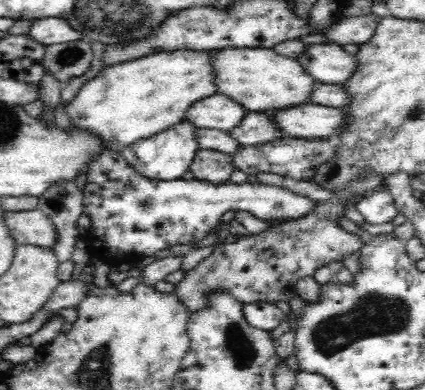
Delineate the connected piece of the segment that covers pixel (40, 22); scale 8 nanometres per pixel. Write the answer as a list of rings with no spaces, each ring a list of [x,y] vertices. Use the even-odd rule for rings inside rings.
[[[55,16],[34,20],[27,35],[45,46],[84,38],[83,31],[75,30],[69,22]]]

